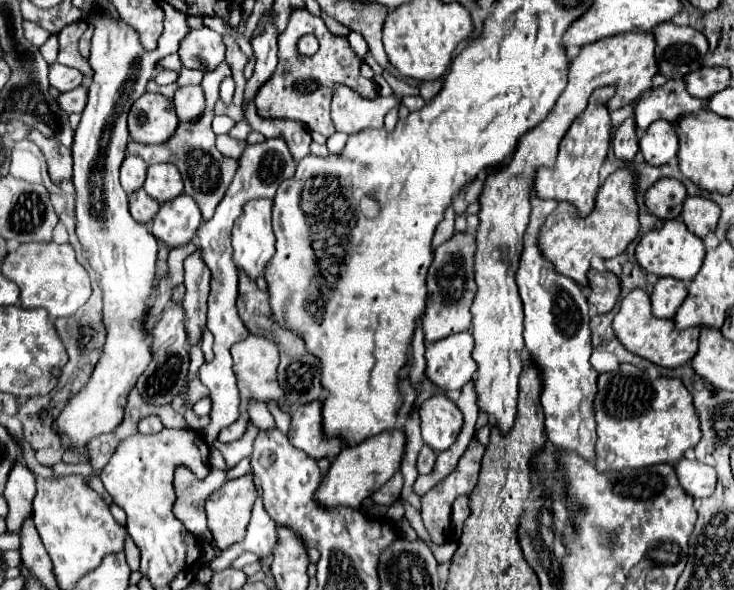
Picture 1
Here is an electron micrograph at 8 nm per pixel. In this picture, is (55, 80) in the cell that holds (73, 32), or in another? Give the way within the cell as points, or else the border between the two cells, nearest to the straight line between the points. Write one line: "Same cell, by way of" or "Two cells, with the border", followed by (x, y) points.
Two cells, with the border (57, 62), (63, 63), (68, 67), (73, 67), (74, 69), (78, 69), (78, 71), (81, 71), (83, 73), (85, 81)

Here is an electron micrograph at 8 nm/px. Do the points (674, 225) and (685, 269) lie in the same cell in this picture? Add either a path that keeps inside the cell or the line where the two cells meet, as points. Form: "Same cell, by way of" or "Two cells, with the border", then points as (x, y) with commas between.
Same cell, by way of (675, 251), (675, 261)

